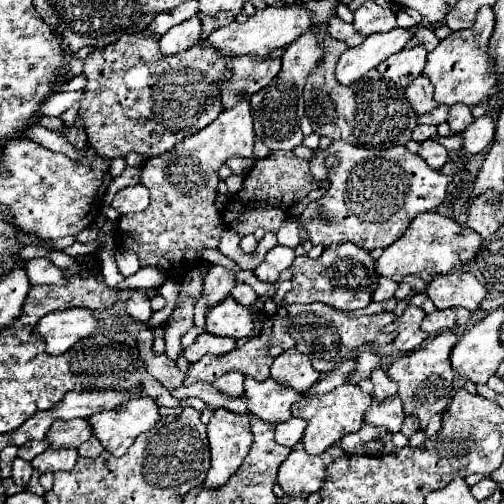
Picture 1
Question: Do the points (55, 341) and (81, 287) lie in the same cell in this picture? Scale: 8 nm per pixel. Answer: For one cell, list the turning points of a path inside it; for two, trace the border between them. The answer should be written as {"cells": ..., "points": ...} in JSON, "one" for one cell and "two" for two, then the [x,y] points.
{"cells":"two","points":[[46,314],[49,314],[50,312],[62,311],[68,308],[89,308],[90,310],[93,310],[93,313],[97,315]]}

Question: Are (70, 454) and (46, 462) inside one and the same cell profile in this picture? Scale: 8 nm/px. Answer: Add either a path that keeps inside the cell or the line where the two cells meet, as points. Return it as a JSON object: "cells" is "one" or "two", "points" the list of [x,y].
{"cells":"one","points":[[61,464]]}

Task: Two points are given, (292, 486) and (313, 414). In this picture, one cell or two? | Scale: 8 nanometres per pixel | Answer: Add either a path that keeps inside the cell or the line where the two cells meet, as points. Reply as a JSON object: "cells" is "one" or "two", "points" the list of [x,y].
{"cells":"two","points":[[302,441],[306,452],[311,455],[321,454],[328,448],[339,444]]}

